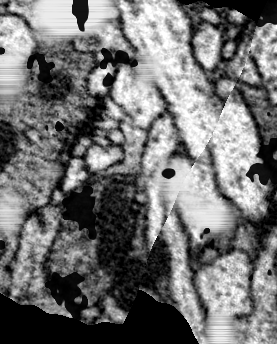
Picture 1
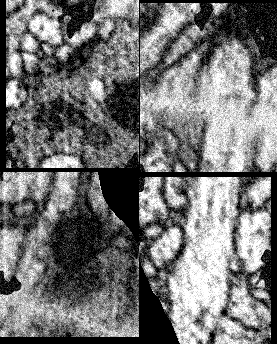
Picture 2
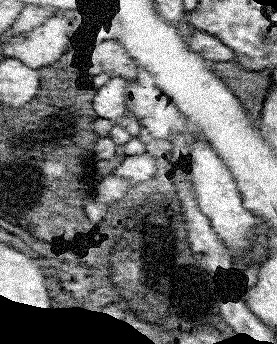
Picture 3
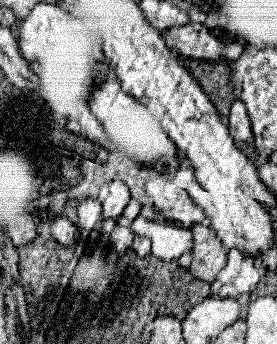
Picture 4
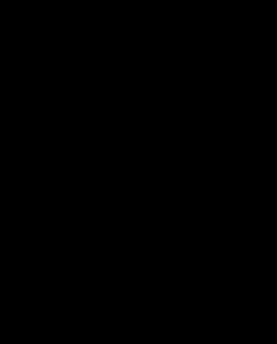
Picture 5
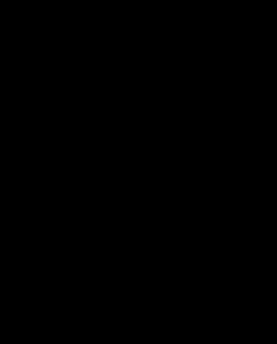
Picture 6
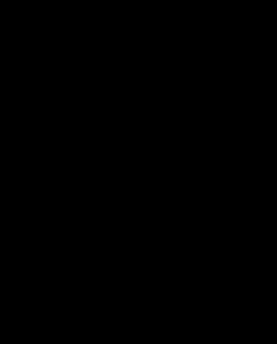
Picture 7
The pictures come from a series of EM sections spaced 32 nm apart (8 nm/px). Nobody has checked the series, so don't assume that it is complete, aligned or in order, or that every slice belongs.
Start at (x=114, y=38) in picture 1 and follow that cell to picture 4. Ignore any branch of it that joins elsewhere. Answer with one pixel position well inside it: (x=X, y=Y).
(x=209, y=255)

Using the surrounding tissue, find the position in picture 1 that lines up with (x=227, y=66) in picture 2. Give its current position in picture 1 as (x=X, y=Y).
(x=257, y=199)

